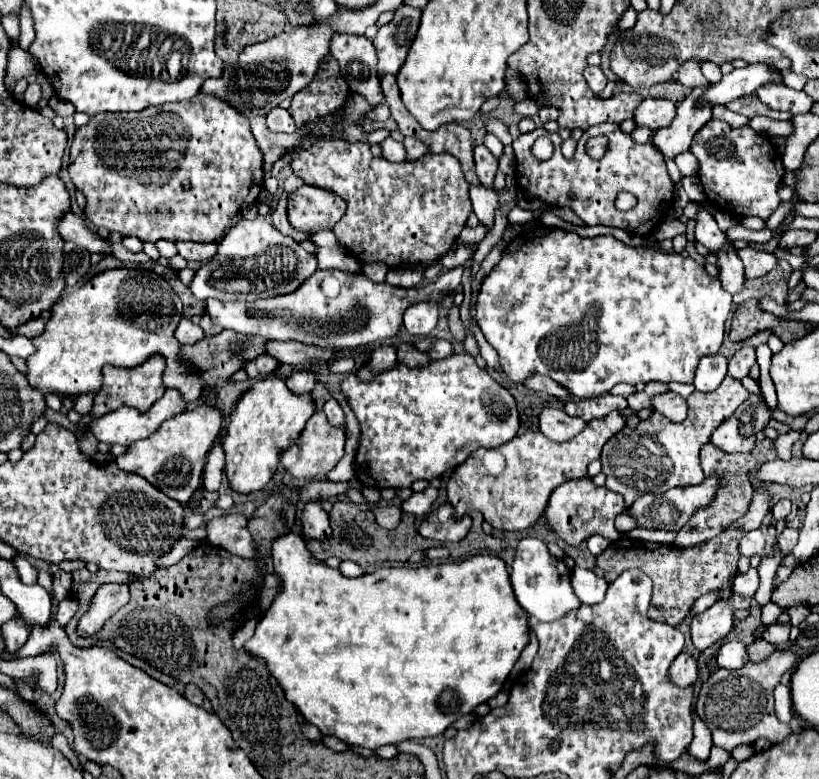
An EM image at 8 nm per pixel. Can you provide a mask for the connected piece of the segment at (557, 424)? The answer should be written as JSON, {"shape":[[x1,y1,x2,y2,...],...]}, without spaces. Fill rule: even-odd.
{"shape":[[544,408,538,420,540,420,540,432,554,442,570,440,586,426,582,418,572,418,558,408]]}

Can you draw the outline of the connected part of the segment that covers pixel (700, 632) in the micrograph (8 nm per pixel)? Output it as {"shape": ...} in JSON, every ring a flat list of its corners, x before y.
{"shape":[[734,594,730,600,718,600,714,606,694,616,690,624,690,636,694,648,704,652,706,648,722,640,732,630,732,622,734,622,732,612,748,606,750,606,750,598,742,598]]}

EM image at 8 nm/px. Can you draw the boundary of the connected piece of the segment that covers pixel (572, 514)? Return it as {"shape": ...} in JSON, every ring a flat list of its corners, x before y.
{"shape":[[582,478,582,480,564,482,560,488,556,488,550,494,544,518,546,518,548,528,570,546,580,546,582,542,586,542,594,534,604,536,610,542,616,542,618,540,618,530,614,528,614,518,624,508,626,508,624,498,620,494,604,490,604,486,602,488,594,486,590,482,590,478]]}

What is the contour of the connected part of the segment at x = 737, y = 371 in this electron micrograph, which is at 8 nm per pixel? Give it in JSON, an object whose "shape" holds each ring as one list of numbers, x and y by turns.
{"shape":[[744,346,740,348,728,362,728,376,742,380,744,376,748,376,750,366,756,362,756,352,752,346]]}

